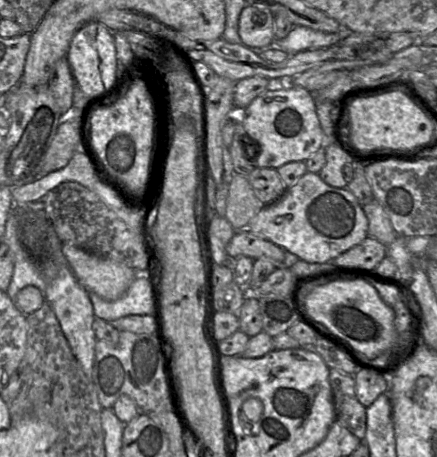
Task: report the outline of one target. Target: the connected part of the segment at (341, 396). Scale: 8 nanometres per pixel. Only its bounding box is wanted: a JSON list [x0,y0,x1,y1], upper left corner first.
[329,368,366,440]

